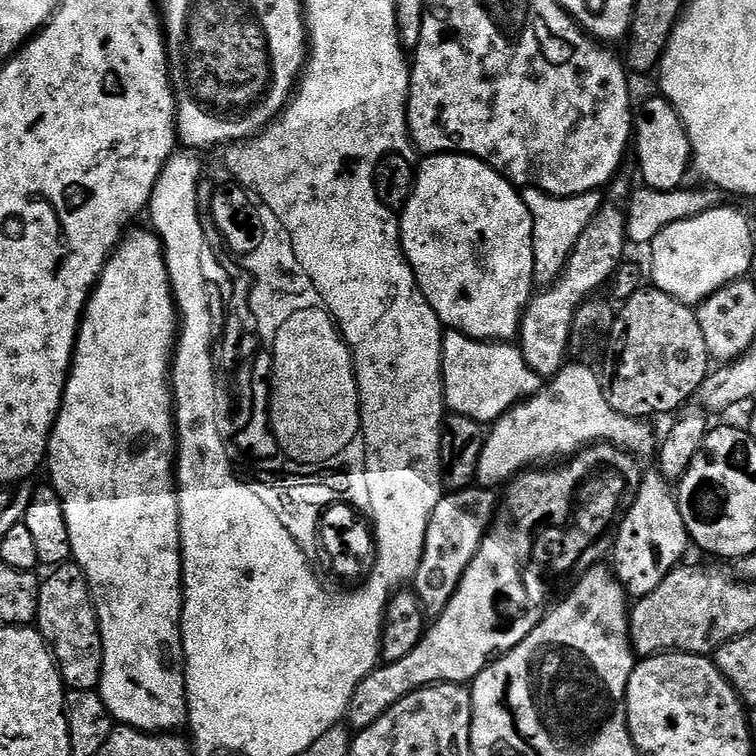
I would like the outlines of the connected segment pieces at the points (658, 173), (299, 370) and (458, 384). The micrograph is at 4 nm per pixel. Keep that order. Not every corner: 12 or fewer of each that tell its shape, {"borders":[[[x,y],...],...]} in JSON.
{"borders":[[[639,105],[634,152],[643,183],[674,191],[692,147],[674,106]],[[324,310],[275,339],[275,425],[296,460],[349,445],[358,382]],[[448,330],[449,413],[488,426],[542,377],[512,342]]]}

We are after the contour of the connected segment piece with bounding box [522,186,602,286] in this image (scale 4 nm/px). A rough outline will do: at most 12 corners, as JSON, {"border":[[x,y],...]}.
{"border":[[523,189],[532,215],[535,283],[560,276],[599,212],[596,192]]}

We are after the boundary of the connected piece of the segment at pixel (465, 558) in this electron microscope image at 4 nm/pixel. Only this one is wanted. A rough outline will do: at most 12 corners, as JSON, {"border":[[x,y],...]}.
{"border":[[483,486],[449,491],[430,518],[414,591],[446,610],[497,515]]}

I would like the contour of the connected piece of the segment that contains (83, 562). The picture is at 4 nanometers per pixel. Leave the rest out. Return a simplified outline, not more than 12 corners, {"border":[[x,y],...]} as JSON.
{"border":[[155,231],[84,307],[46,469],[113,721],[188,722]]}

